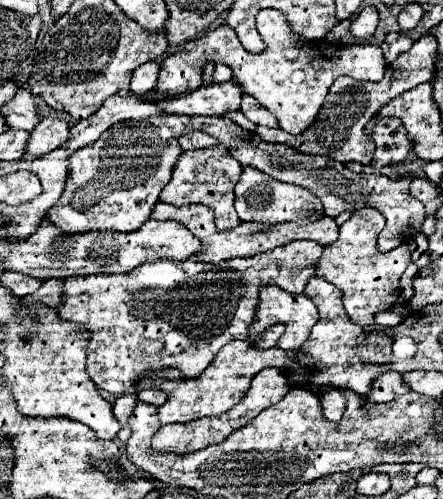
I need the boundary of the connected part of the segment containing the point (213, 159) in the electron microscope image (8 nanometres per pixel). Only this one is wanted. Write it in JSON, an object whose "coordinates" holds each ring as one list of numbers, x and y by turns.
{"coordinates":[[216,144,214,148,202,148,202,150,192,150,192,152,182,152,174,172,172,180,164,186,160,194,160,202,172,204,172,206,182,206,182,204,206,204,214,210,216,214,216,226,220,232,236,228,242,220,238,220,238,214,234,210,234,186,236,180,242,174,242,166,238,160,226,152,222,144]]}

